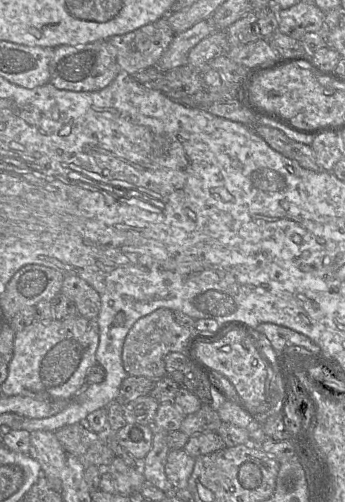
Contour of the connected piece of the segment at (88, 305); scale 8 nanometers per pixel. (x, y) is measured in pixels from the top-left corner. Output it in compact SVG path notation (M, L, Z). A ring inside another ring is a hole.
M74 275L65 276L61 292L75 303L78 315L97 320L101 308L100 296L85 280Z

